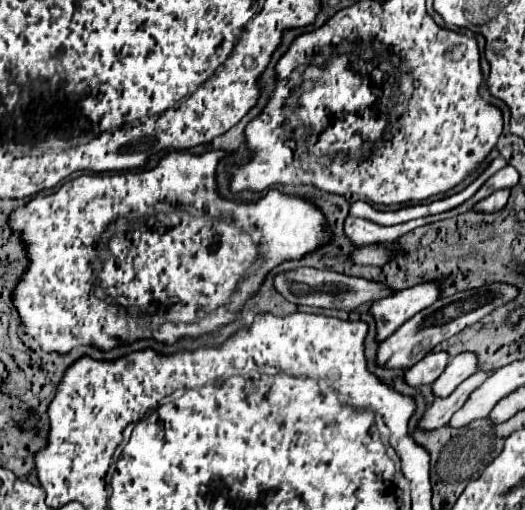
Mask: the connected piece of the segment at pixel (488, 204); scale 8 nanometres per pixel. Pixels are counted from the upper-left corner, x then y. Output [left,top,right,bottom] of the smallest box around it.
[473,189,509,213]

